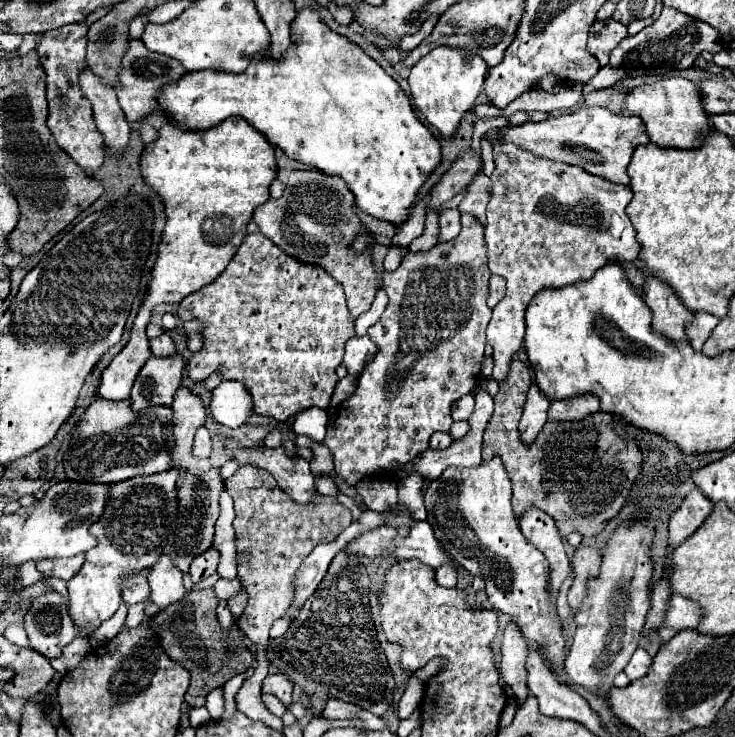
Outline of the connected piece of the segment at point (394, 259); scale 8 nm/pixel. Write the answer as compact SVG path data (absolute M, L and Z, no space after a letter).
M390 245L390 247L388 247L388 253L386 253L386 257L384 257L384 269L394 271L394 269L400 265L404 253L406 253L406 249L400 249L398 245Z

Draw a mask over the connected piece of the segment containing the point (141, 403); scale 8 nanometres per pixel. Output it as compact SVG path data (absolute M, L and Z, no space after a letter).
M150 357L140 369L132 387L132 409L140 411L152 405L172 405L172 397L184 377L184 357Z

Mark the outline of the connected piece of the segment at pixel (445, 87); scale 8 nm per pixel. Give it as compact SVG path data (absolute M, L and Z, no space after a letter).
M436 47L426 57L422 57L410 71L408 83L412 91L412 99L420 113L426 117L430 125L434 125L444 139L456 135L460 119L472 111L476 97L480 95L488 65L474 55L468 55L460 49L450 47Z

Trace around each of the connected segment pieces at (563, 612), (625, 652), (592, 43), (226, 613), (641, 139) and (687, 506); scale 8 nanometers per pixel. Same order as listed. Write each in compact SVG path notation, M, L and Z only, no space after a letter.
M572 575L564 581L564 587L558 595L558 617L562 621L562 627L570 627L570 619L572 619L572 613L570 613L570 607L568 607L568 601L566 601L566 591L568 591L570 583L572 583Z
M644 523L620 525L610 537L608 549L602 557L600 577L588 581L588 597L574 615L576 633L570 653L564 661L564 673L574 685L580 685L592 693L604 693L604 689L610 691L614 677L626 667L632 653L636 651L642 627L646 623L646 611L650 609L650 543L652 527Z
M606 19L606 21L596 21L592 25L590 31L590 39L588 39L588 51L598 59L600 67L604 67L608 63L608 57L612 53L612 49L628 35L626 27L622 23L616 23L614 19Z
M218 601L218 607L216 607L216 613L218 613L218 621L220 621L222 629L224 629L224 631L228 631L234 619L232 619L232 613L230 613L230 609L226 607L226 603L224 603L224 601Z
M580 107L574 113L562 113L538 123L508 125L498 129L498 139L494 145L512 143L518 149L530 151L538 157L548 157L568 165L578 165L592 175L606 177L616 183L628 185L630 177L626 167L638 145L648 143L648 133L640 117L636 115L618 115L604 107Z
M694 489L692 493L688 493L684 503L670 517L670 539L668 539L670 549L674 549L688 535L692 535L704 523L704 519L712 513L712 509L714 509L714 503L708 501L700 493L700 489Z

